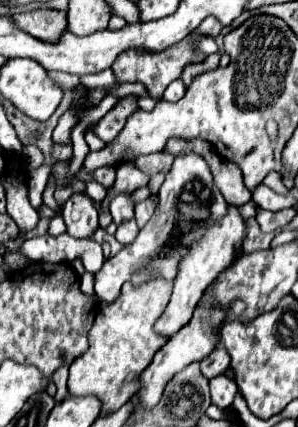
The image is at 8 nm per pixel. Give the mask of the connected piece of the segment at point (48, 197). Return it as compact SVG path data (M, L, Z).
M52 172L49 176L47 186L43 192L42 200L46 206L52 208L58 214L61 214L61 208L54 198L55 188L56 188L56 179L54 176L54 172Z

